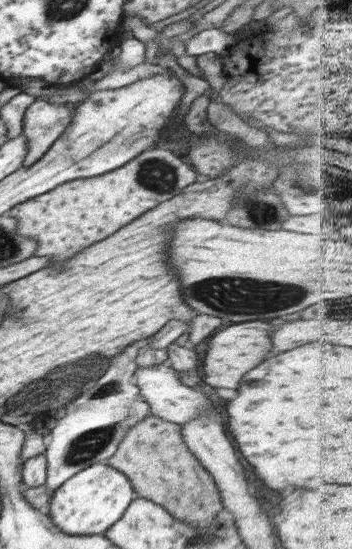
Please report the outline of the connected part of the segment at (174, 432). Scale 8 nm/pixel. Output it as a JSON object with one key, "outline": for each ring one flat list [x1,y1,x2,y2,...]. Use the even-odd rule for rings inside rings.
{"outline":[[152,415,146,416,124,435,115,454,106,459,105,464,127,476,137,496,153,500,155,504,167,508,171,514,185,512,179,520,187,522,189,526,207,528,216,522,215,516,224,508,222,496,213,482,214,478,197,462,195,455,184,443,181,430,182,426,173,422]]}

